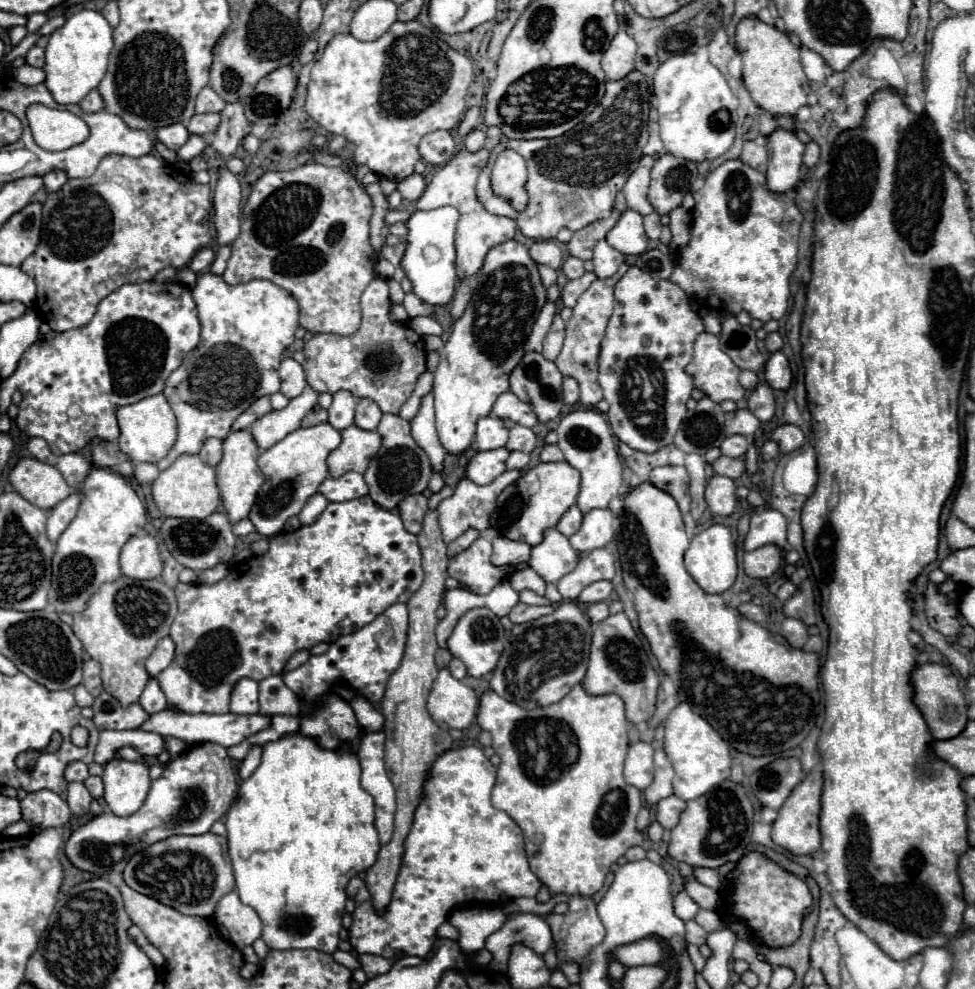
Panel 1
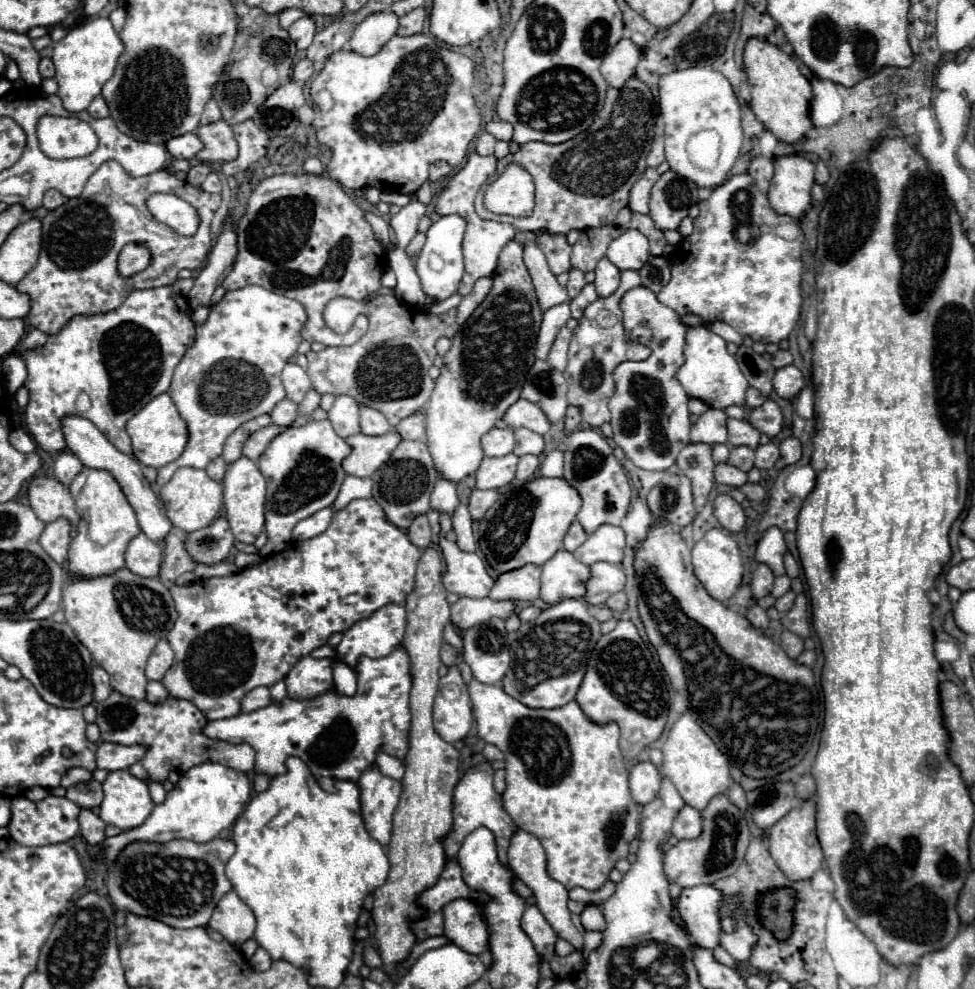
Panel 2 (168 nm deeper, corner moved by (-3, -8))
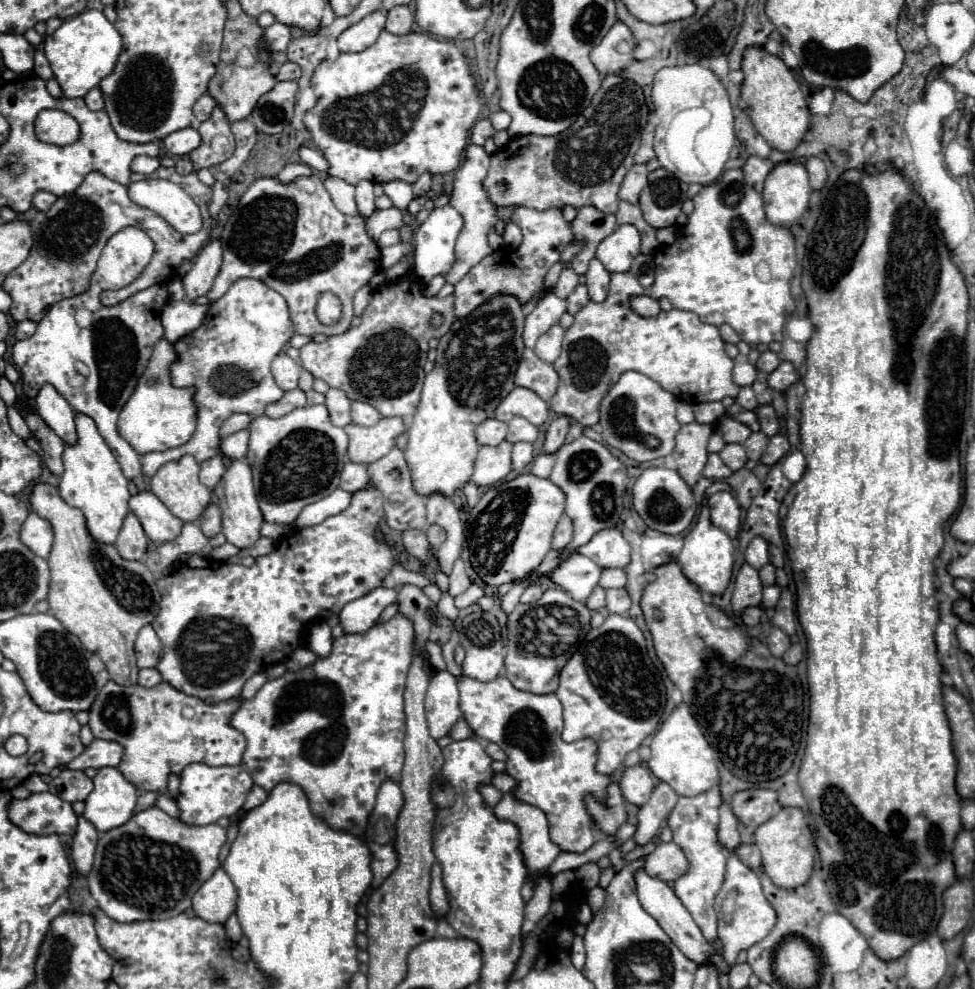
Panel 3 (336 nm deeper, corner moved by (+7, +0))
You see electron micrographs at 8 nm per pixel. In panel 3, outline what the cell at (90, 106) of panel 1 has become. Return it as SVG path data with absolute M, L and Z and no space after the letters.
M93 88L85 94L85 104L89 110L103 110L103 96L99 88Z

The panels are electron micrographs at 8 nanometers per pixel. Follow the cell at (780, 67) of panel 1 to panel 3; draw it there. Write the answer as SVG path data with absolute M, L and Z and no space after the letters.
M749 46L743 52L741 70L745 74L745 78L743 78L743 100L747 104L747 114L753 122L753 126L755 126L755 130L769 142L771 148L777 148L777 150L783 150L783 152L793 150L803 140L803 134L809 130L807 96L801 92L801 86L795 80L793 72L785 66L785 62L779 56L773 56L773 54L765 52L763 48L757 48L757 46Z

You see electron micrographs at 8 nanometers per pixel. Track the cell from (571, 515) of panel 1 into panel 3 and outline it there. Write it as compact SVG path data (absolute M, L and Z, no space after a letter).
M563 514L557 528L555 528L555 534L553 534L553 548L565 548L573 538L573 524L571 520Z

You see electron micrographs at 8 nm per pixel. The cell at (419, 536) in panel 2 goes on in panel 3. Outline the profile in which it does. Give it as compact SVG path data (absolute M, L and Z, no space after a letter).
M405 530L403 532L403 546L411 556L419 558L425 564L429 564L433 560L433 556L429 554L429 540L423 530Z

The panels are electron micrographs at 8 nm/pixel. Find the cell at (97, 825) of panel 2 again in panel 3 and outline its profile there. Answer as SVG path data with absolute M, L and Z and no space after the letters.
M79 816L79 824L77 824L77 830L73 836L73 846L71 846L71 856L73 856L75 868L81 874L89 874L89 870L91 870L97 838L99 838L97 828L89 820Z

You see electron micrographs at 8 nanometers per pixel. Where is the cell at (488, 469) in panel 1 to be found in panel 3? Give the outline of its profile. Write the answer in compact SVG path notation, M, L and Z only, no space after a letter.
M501 442L499 446L483 446L475 460L475 472L471 480L477 486L491 486L511 472L511 444Z

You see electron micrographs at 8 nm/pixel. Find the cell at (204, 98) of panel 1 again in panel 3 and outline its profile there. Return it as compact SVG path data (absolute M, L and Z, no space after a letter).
M203 94L193 106L193 120L195 120L195 124L201 124L205 118L209 118L213 108L215 108L215 100L209 94Z

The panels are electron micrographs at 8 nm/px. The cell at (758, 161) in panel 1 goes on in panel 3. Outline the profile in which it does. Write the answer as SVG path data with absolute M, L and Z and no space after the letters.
M749 156L745 166L743 166L743 174L745 174L745 182L749 186L753 186L757 192L763 190L763 182L767 178L767 174L771 172L773 162L769 158L759 158L759 156Z

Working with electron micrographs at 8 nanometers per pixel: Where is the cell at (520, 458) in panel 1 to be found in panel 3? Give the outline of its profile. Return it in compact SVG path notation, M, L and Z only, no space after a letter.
M529 442L513 444L513 468L525 470L533 460L533 446Z

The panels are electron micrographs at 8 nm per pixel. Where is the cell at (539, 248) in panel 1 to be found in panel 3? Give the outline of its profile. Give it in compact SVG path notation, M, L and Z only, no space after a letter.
M515 208L511 218L523 232L523 242L517 250L501 248L491 256L483 258L477 266L469 270L469 274L455 284L455 316L465 316L475 310L485 298L493 294L517 294L521 304L531 298L541 298L543 294L543 276L547 270L559 262L561 250L573 242L571 224L565 222L561 210L529 210L529 208Z

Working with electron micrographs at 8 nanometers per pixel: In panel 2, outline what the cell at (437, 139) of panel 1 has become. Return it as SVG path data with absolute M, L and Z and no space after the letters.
M435 162L435 164L429 168L429 180L431 180L431 182L437 182L437 180L445 178L449 172L451 172L451 168L449 168L447 162Z

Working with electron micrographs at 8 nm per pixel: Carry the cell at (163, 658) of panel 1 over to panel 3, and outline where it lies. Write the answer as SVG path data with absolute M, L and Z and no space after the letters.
M151 626L141 628L137 642L135 642L135 654L137 654L137 666L139 668L153 668L159 662L161 642Z

